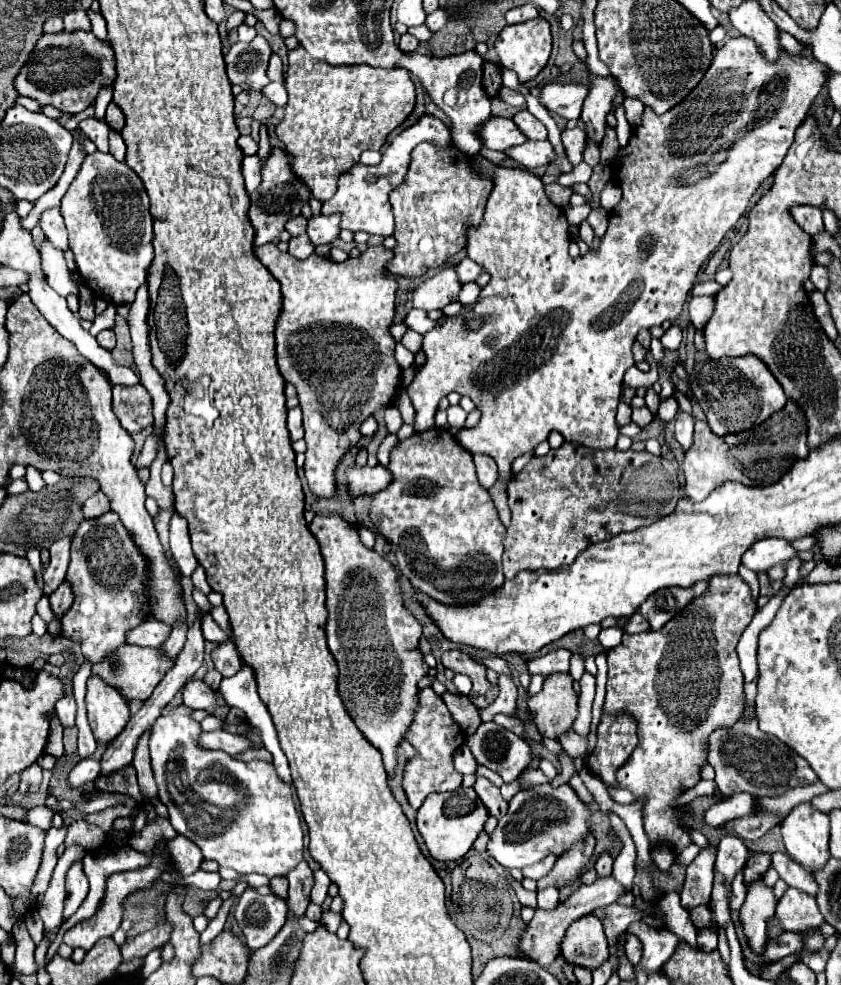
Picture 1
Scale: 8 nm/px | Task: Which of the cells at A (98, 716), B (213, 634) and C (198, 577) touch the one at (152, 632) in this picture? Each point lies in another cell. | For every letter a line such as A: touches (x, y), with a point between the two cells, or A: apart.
A: apart
B: apart
C: apart

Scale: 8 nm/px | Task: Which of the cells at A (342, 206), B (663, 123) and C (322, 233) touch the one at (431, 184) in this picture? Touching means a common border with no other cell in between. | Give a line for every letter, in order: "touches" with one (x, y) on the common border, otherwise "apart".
A: touches (405, 177)
B: touches (485, 203)
C: apart

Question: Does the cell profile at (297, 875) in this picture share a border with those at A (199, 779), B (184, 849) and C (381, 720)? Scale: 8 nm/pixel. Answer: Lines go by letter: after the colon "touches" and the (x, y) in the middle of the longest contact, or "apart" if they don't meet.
A: touches (293, 867)
B: apart
C: apart

